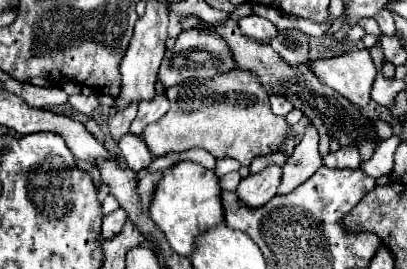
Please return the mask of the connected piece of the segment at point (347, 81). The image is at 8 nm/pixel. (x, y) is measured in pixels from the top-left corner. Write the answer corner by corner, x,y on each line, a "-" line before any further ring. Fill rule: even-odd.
366,48
346,52
336,58
314,60
310,62
310,68
320,78
320,82
334,88
352,104
362,108
370,102
370,90
376,80
376,66

